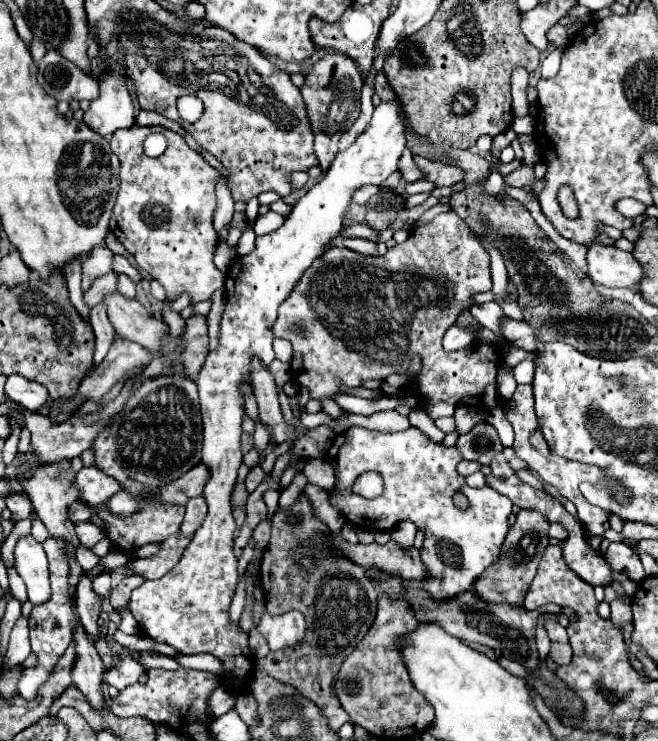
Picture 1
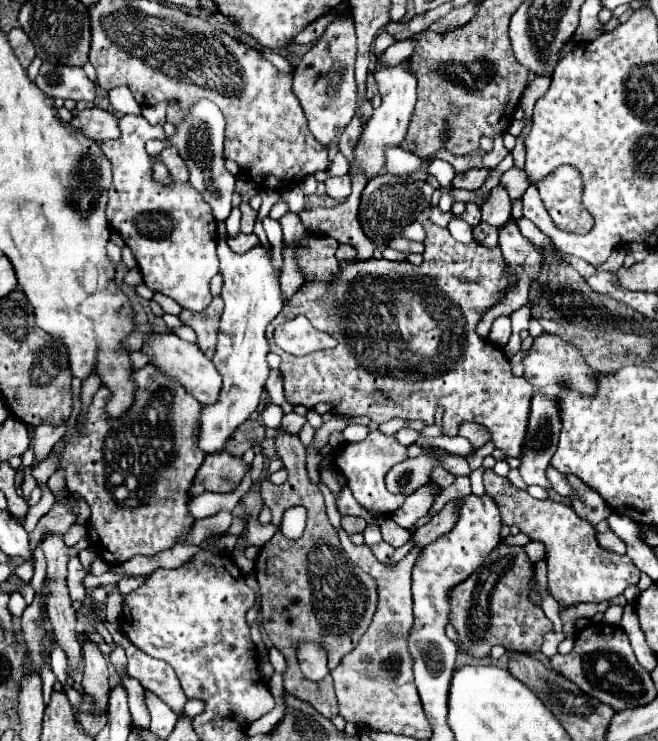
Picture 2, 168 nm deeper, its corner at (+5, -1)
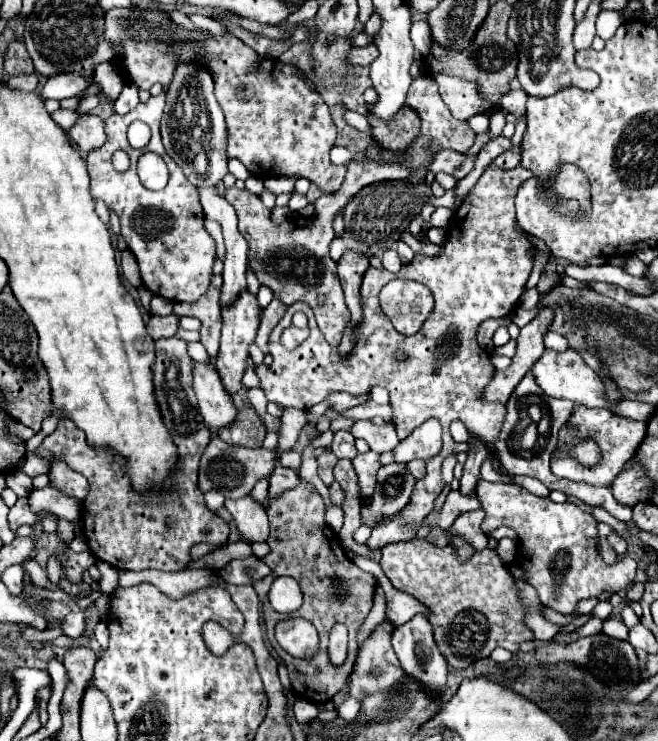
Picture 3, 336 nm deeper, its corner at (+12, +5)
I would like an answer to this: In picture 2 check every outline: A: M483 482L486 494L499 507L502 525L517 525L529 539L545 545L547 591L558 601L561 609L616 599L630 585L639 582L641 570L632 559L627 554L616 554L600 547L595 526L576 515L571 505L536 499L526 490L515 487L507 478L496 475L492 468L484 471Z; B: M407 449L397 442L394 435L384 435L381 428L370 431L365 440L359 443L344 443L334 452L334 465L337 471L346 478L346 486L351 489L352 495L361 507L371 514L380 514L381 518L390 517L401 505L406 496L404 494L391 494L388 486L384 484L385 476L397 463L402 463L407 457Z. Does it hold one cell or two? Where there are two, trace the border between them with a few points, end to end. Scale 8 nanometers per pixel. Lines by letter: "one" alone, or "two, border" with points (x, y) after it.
A: one
B: one

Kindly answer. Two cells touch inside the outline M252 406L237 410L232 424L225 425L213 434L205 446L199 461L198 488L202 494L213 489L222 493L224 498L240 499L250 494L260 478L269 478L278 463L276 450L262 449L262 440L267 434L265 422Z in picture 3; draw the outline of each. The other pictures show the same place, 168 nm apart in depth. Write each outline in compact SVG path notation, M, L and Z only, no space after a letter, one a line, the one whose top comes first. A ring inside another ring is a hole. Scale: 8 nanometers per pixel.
M252 406L237 410L232 424L225 425L216 435L220 440L231 445L261 448L262 440L267 434L265 422L258 416Z
M213 434L199 461L198 488L202 494L214 489L222 493L224 498L240 499L250 494L260 478L269 478L278 460L279 455L276 450L231 445Z

